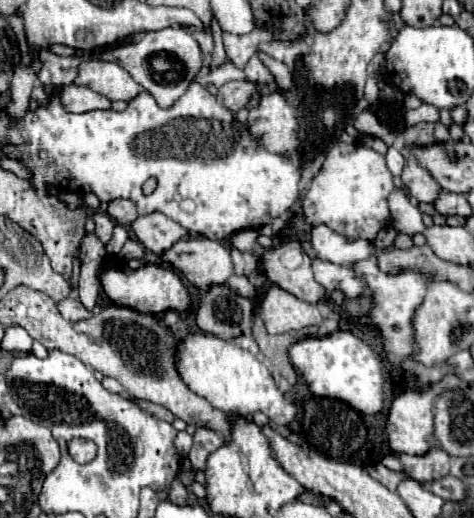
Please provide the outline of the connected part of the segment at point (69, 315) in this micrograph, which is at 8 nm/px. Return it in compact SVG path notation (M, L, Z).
M65 298L57 306L59 306L61 316L67 318L67 320L85 320L85 318L91 318L91 312L85 310L85 306L79 300L75 300L75 298Z

